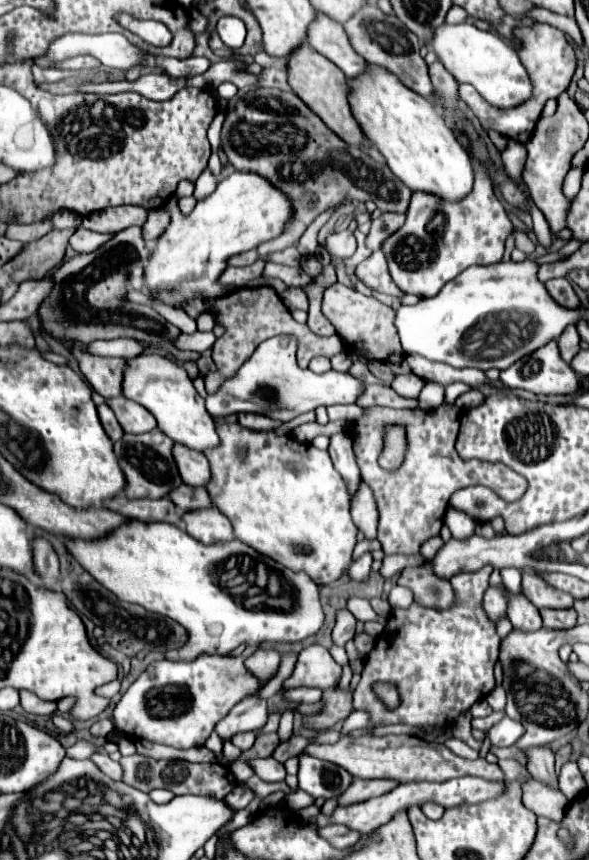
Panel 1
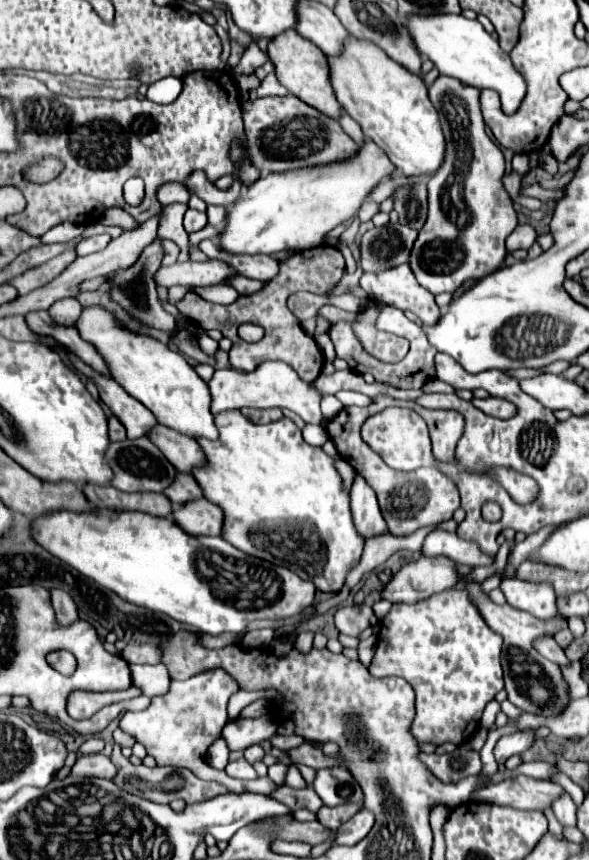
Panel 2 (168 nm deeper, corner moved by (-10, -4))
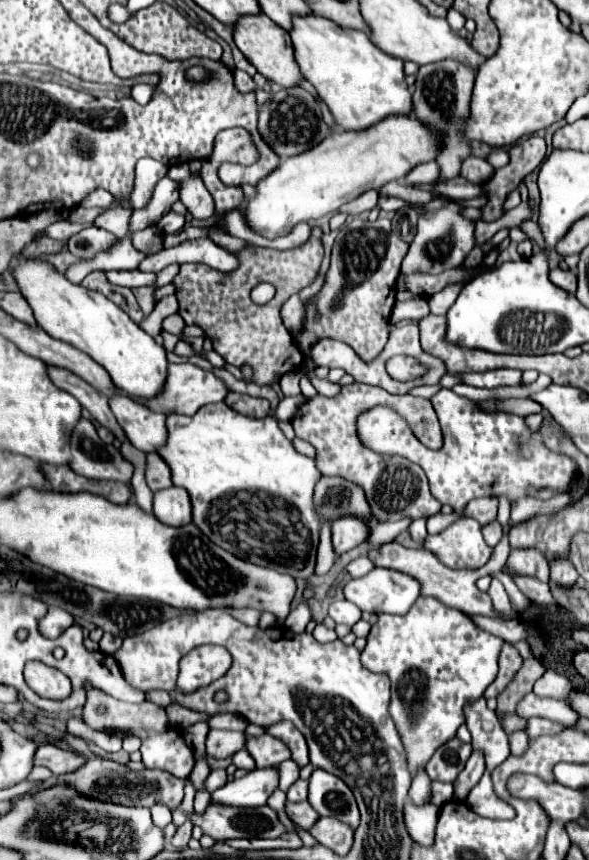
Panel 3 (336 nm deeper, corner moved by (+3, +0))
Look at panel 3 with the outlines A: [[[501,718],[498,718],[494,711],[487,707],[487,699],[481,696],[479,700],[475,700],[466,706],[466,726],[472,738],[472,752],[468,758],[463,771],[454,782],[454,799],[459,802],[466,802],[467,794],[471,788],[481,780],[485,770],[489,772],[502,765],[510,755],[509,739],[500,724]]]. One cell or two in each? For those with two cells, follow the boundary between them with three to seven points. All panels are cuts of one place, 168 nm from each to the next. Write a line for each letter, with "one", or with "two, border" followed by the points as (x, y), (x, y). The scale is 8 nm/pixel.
A: two, border (472, 750), (480, 749), (482, 751), (485, 756), (486, 769)

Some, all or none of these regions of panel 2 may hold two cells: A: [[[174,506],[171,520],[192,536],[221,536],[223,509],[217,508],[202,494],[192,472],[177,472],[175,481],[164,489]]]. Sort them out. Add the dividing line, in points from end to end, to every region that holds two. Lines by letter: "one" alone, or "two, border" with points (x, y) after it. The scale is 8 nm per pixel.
A: two, border (202, 496), (188, 500), (174, 507)

